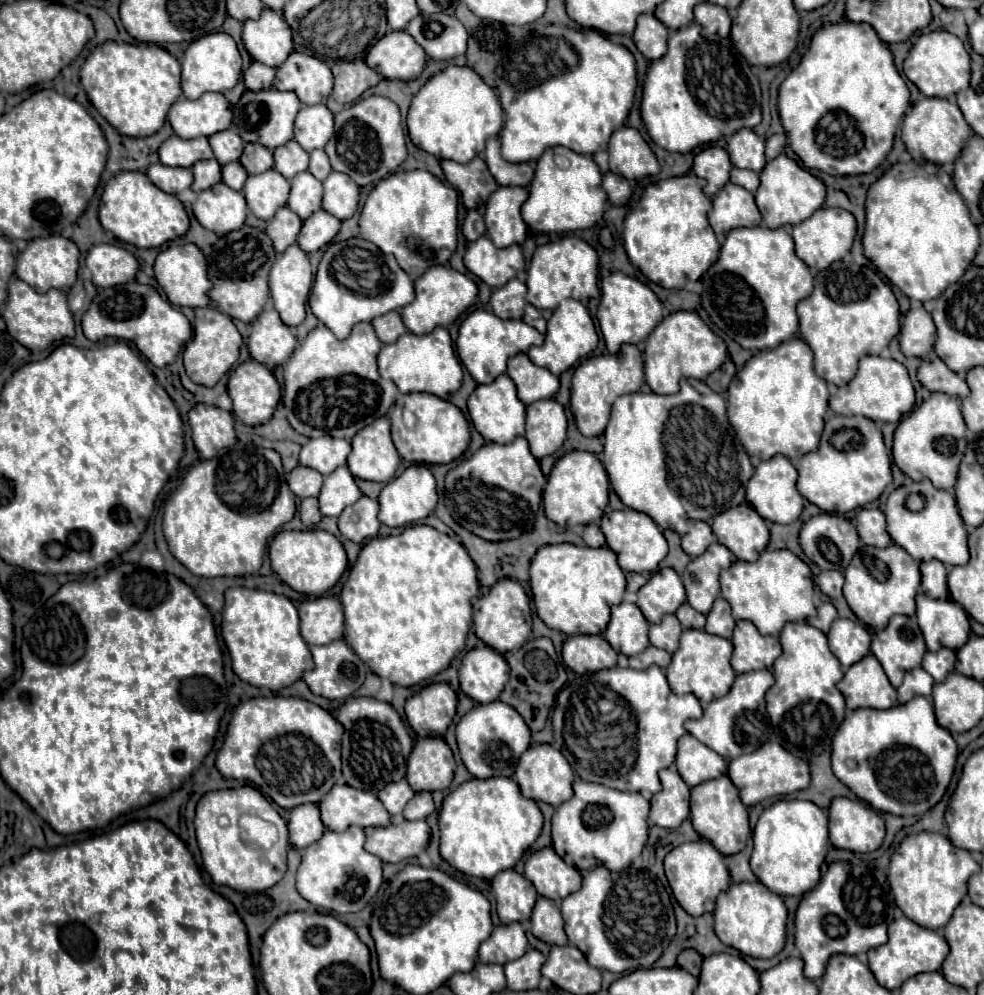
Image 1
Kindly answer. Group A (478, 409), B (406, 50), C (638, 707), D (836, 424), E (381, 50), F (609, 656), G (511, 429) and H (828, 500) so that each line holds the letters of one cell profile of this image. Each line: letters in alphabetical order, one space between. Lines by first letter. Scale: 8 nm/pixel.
A G
B E
C
D H
F

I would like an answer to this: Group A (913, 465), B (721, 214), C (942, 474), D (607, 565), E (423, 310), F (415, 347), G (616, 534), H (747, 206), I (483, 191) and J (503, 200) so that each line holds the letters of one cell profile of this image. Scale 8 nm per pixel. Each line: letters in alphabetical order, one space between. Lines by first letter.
A C
B H
D
E
F
G
I
J

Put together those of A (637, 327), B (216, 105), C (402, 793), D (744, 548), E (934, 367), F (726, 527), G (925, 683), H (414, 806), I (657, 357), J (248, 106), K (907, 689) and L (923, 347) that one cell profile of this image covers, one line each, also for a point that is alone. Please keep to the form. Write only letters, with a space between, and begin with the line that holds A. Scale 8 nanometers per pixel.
A
B
C
D F
E
G K
H
I
J
L

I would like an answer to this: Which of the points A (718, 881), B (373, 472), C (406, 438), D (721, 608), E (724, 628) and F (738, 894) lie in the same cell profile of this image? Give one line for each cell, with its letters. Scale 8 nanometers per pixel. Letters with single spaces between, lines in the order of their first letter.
A
B
C
D E
F

